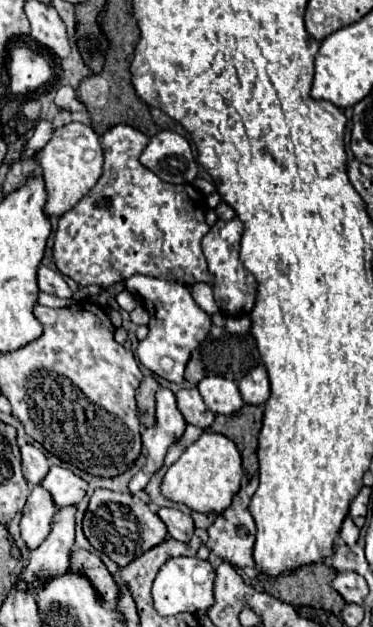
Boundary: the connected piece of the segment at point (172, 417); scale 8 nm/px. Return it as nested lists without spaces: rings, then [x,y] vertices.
[[[161,388],[157,394],[157,422],[153,428],[147,428],[143,432],[143,448],[147,454],[147,462],[129,482],[129,490],[133,494],[147,488],[151,476],[163,466],[163,458],[169,446],[179,442],[179,438],[185,434],[185,426],[187,422],[177,408],[175,394],[169,388]]]

